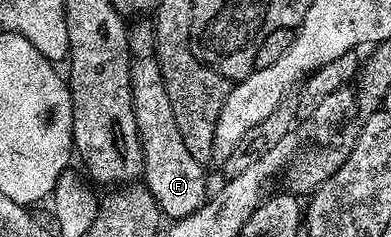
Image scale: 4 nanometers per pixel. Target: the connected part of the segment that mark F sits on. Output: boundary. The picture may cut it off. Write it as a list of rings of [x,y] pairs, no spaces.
[[[138,20],[129,27],[130,36],[130,87],[132,88],[132,108],[136,116],[136,128],[142,141],[142,178],[146,189],[152,192],[156,204],[167,219],[177,220],[196,212],[206,202],[206,174],[202,171],[203,163],[192,158],[192,152],[184,145],[184,136],[180,136],[180,128],[176,128],[176,116],[172,116],[172,100],[168,100],[164,88],[164,76],[160,72],[160,64],[154,57],[154,28],[149,21]]]

